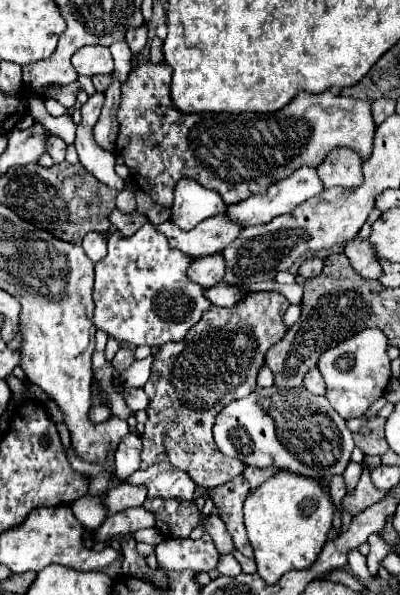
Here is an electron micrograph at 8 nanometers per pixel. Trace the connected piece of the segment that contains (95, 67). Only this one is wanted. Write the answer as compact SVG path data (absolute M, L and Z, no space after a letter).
M85 46L73 54L73 66L79 76L91 78L95 74L111 74L111 52L105 46Z

